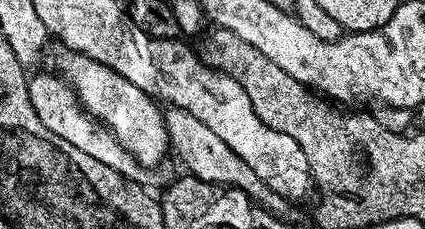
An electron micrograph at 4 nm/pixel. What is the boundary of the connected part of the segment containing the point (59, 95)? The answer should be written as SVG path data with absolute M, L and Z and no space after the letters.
M56 73L53 74L37 74L29 78L31 108L35 108L39 120L43 120L45 127L50 132L55 132L55 136L68 140L70 144L75 144L75 148L87 152L87 156L92 156L94 160L107 164L107 168L115 168L115 172L119 172L133 182L144 183L145 174L147 174L146 167L140 166L133 156L121 147L117 137L81 107L69 83Z

